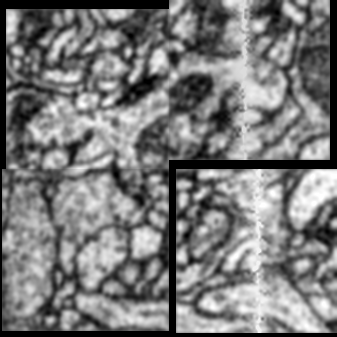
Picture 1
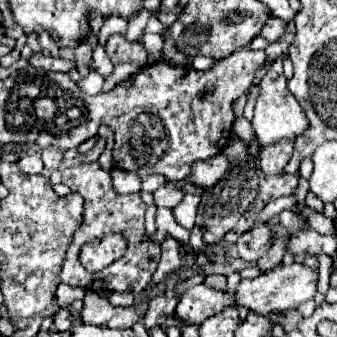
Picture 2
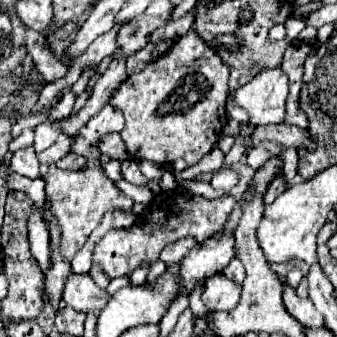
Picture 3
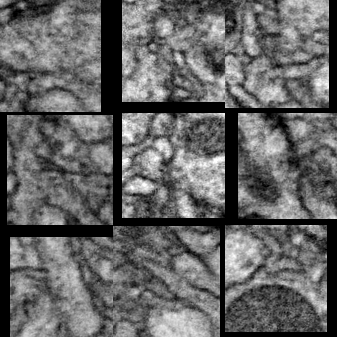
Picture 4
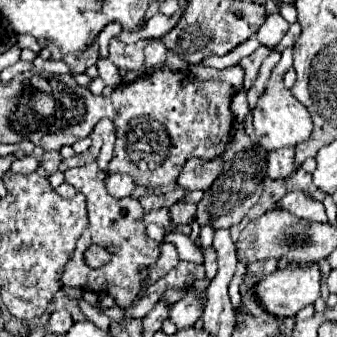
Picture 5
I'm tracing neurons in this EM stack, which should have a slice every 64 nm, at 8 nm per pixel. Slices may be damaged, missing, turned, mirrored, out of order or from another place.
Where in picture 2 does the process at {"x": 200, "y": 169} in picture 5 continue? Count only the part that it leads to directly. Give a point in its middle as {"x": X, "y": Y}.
{"x": 207, "y": 173}

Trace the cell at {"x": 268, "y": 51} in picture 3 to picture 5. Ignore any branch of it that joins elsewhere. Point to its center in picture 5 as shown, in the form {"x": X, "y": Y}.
{"x": 212, "y": 17}

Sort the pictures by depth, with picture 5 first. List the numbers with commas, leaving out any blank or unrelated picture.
5, 2, 4, 1, 3

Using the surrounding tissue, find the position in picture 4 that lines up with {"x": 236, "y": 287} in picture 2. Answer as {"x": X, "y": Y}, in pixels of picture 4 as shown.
{"x": 70, "y": 264}

